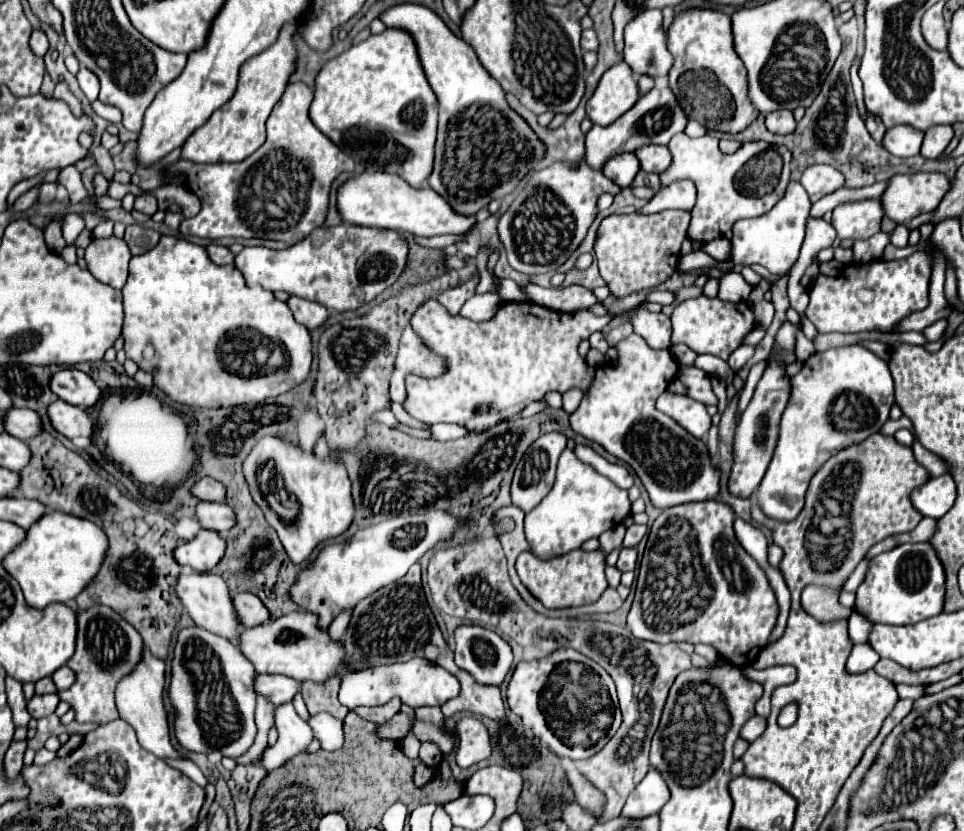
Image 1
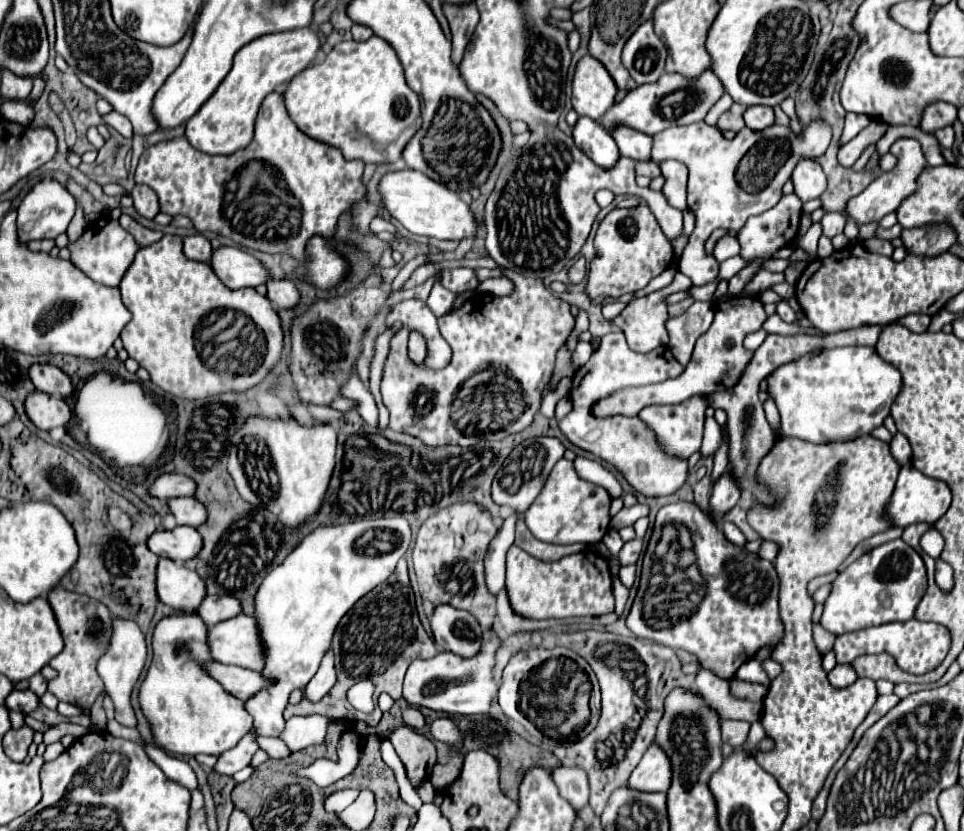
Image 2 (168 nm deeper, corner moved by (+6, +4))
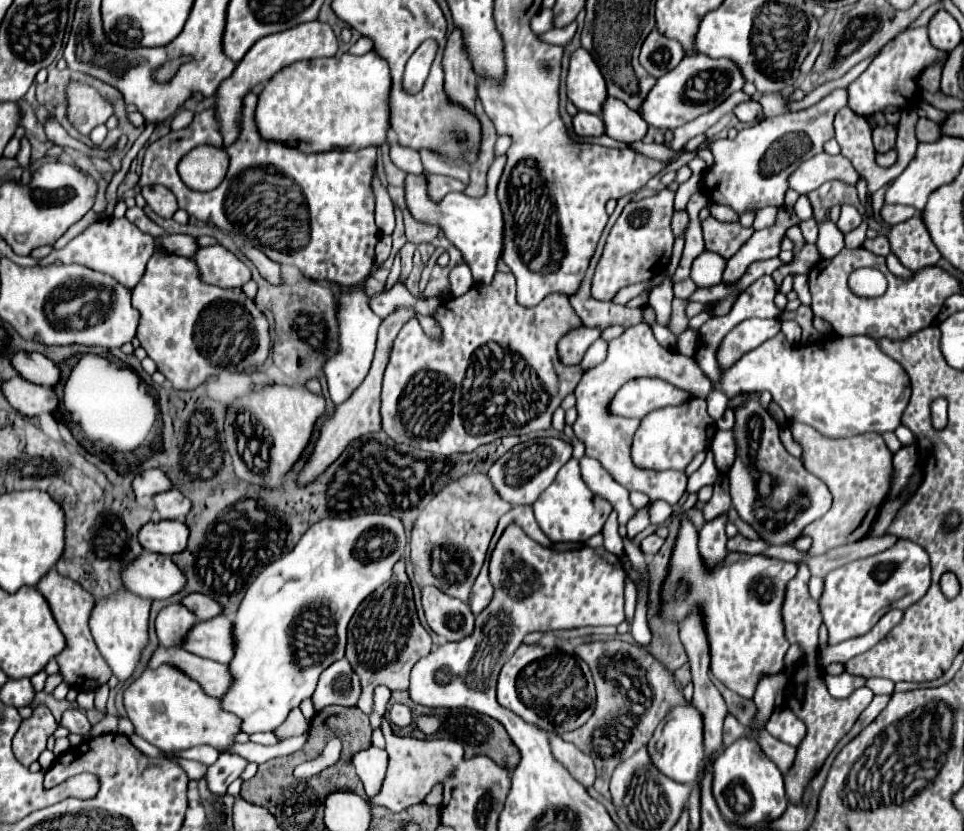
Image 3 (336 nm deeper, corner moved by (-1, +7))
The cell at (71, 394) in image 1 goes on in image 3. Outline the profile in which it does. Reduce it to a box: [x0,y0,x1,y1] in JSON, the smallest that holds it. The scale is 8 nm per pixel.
[11,352,59,386]

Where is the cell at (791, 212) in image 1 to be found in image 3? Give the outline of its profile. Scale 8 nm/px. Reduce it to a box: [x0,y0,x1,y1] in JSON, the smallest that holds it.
[753,206,777,230]

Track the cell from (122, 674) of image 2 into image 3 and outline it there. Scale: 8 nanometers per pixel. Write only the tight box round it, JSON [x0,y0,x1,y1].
[89,588,151,680]

